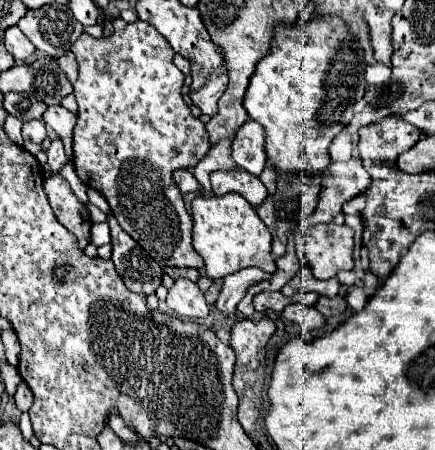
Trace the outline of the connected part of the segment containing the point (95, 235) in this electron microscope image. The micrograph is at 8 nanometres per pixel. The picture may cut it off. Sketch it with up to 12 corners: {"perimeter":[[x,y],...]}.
{"perimeter":[[107,222],[93,224],[91,244],[111,242]]}

